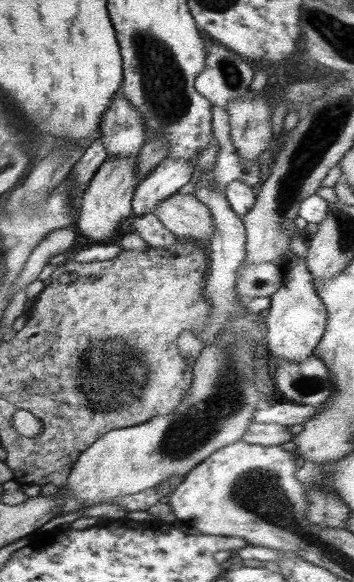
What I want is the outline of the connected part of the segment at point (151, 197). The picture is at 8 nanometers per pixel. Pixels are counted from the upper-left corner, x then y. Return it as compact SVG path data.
M164 159L137 184L132 202L133 214L153 214L160 202L172 197L172 194L190 182L195 170L197 169L190 161Z

